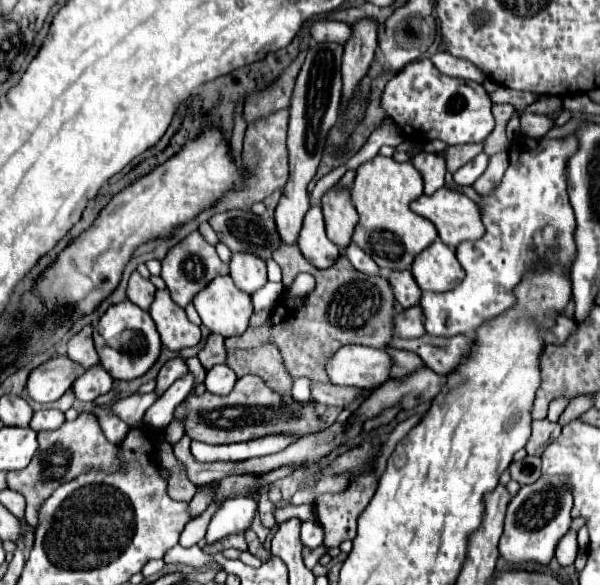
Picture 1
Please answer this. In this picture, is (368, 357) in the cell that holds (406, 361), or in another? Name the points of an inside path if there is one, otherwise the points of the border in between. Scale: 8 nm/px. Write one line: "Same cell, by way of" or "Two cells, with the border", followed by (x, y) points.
Two cells, with the border (385, 349), (387, 351), (387, 354), (389, 354), (389, 356), (391, 357), (392, 362), (389, 372), (390, 377)

